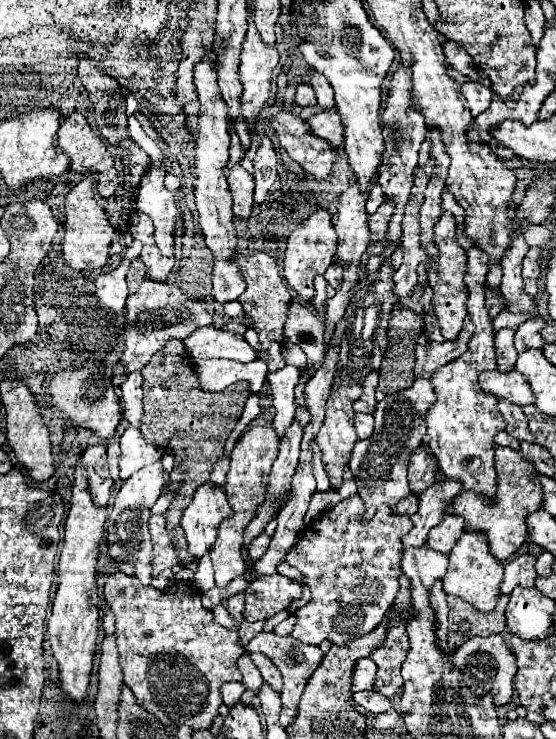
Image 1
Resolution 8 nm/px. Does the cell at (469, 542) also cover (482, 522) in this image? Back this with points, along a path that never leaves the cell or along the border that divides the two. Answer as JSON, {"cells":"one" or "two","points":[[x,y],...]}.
{"cells":"two","points":[[465,532],[483,533],[487,537],[490,553],[493,553],[496,556],[496,559],[498,559],[498,561],[504,563]]}

